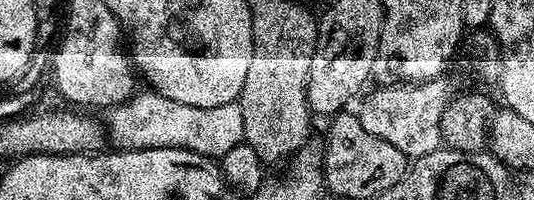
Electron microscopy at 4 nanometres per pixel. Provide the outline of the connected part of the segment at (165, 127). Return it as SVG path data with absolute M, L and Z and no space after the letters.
M155 91L133 94L128 101L109 108L106 116L106 131L109 140L119 150L184 149L219 159L230 148L244 141L242 109L237 100L221 107L192 107L177 100L167 99Z

